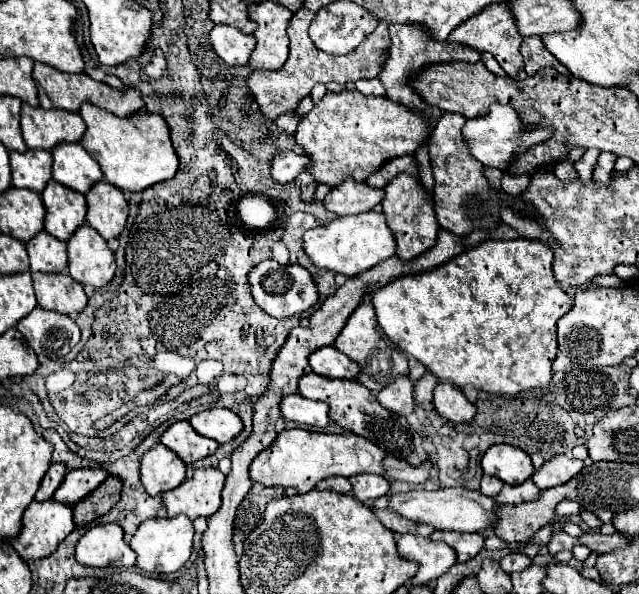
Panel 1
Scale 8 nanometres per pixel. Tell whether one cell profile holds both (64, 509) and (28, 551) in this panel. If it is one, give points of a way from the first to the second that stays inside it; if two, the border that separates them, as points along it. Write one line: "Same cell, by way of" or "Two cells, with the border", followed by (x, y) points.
Same cell, by way of (43, 541)

